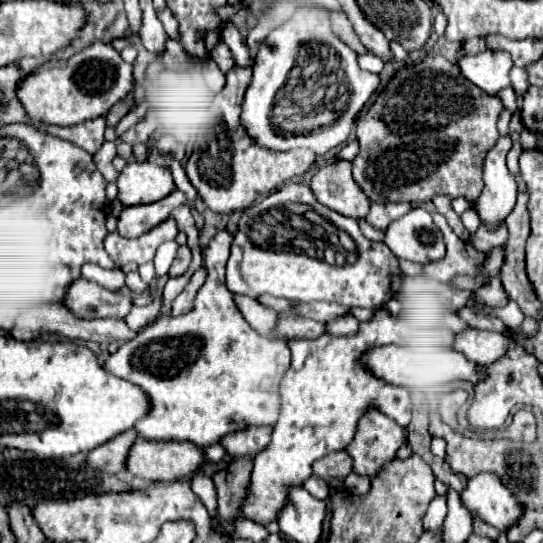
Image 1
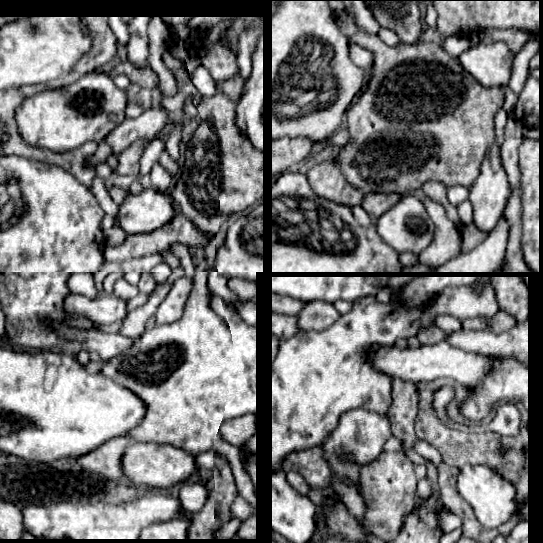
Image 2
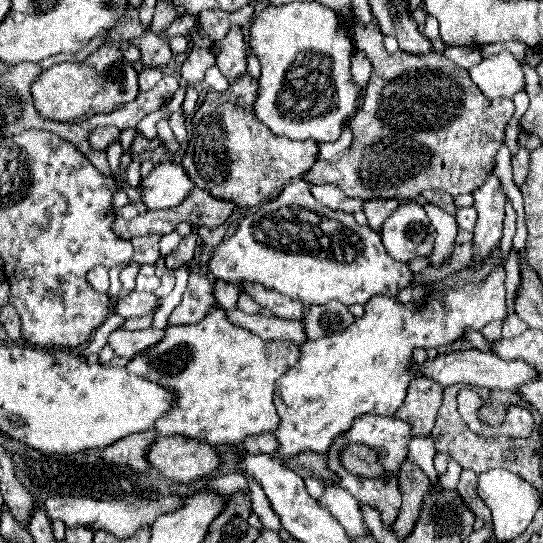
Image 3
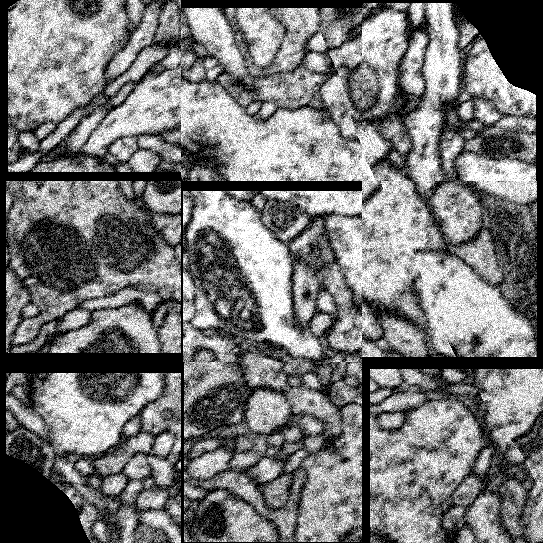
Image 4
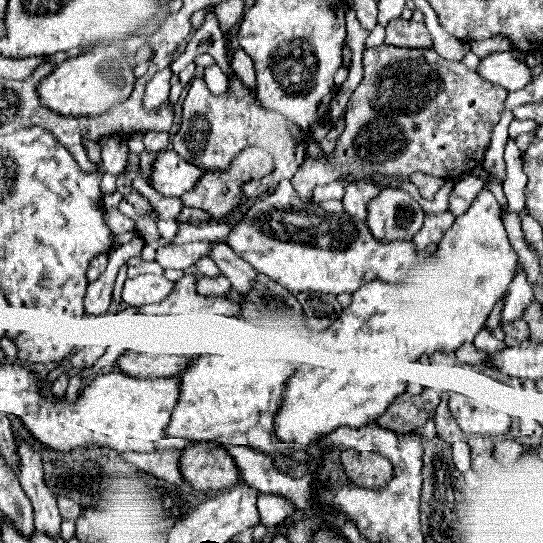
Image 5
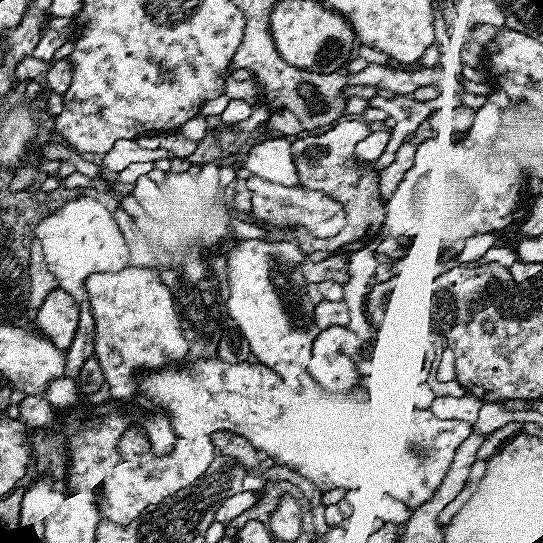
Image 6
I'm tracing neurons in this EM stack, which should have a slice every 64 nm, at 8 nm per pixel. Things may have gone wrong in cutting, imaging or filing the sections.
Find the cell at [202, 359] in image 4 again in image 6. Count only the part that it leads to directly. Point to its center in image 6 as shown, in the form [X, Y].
[287, 209]

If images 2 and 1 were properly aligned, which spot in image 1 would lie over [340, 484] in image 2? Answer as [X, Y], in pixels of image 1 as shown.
[356, 489]

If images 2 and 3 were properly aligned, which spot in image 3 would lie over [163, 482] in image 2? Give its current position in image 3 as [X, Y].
[178, 476]

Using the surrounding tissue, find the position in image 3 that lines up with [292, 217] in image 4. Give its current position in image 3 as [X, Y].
[324, 326]

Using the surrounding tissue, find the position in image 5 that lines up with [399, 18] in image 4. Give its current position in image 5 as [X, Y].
[397, 541]

